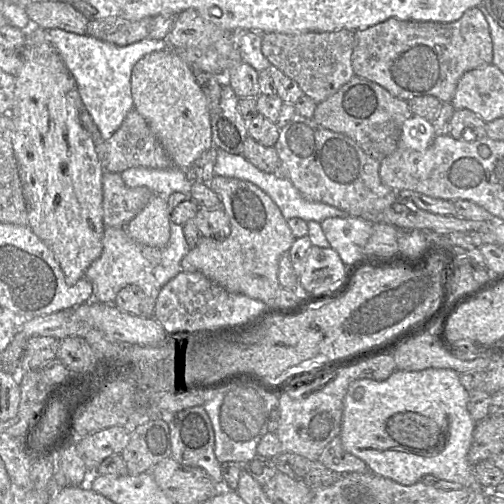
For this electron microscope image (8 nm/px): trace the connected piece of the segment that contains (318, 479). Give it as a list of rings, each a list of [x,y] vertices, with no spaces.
[[[282,452],[270,458],[278,472],[301,481],[310,488],[322,488],[339,480],[338,474],[325,467],[318,460],[309,460],[292,452]]]

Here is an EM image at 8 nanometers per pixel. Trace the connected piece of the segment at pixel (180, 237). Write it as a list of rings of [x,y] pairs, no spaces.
[[[171,223],[170,239],[164,247],[150,247],[134,241],[126,233],[125,227],[106,227],[102,253],[85,273],[85,277],[93,286],[93,299],[103,304],[113,304],[121,289],[136,285],[151,298],[155,308],[161,289],[182,271],[181,261],[189,251],[183,227],[175,223]]]

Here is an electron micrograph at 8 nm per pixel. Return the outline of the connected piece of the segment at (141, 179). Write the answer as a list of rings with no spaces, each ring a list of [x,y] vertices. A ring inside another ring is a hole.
[[[134,167],[120,173],[129,187],[147,187],[154,195],[168,198],[173,193],[190,194],[194,181],[187,177],[185,170],[177,167],[168,169],[149,169]]]

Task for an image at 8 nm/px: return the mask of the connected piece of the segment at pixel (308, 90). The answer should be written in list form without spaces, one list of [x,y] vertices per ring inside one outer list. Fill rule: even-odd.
[[[347,29],[302,34],[261,33],[261,51],[273,66],[294,80],[305,95],[320,103],[354,77],[351,62],[354,33]]]

